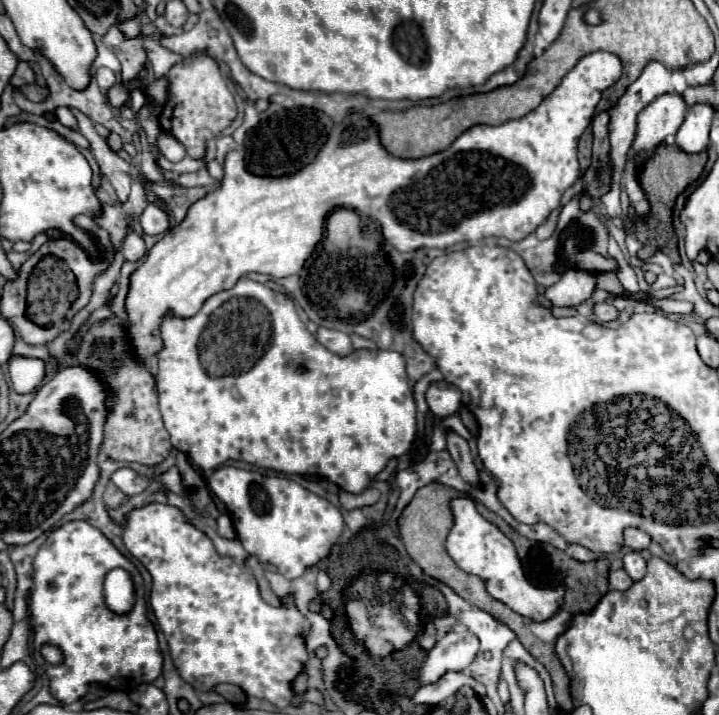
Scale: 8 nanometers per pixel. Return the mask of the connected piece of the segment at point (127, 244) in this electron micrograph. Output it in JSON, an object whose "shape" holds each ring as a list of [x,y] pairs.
{"shape":[[[131,232],[131,234],[125,238],[125,242],[123,242],[123,250],[121,250],[121,252],[123,252],[125,260],[129,260],[129,262],[137,262],[137,260],[141,260],[141,258],[145,256],[147,248],[145,248],[143,238],[141,238],[139,234]]]}

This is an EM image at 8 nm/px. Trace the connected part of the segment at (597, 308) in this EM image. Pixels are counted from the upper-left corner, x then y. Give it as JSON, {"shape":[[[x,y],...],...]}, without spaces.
{"shape":[[[609,302],[595,304],[595,306],[593,306],[593,314],[595,314],[601,322],[609,322],[609,320],[615,320],[615,318],[617,318],[617,310],[615,310],[615,306],[609,304]]]}

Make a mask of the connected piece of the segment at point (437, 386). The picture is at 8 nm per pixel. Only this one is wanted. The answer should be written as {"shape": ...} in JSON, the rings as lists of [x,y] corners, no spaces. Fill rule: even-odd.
{"shape":[[[435,382],[427,390],[427,404],[431,412],[439,418],[447,418],[451,414],[457,414],[461,408],[461,394],[457,386]]]}

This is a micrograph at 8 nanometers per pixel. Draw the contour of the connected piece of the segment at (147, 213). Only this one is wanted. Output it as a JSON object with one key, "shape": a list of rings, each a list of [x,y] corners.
{"shape":[[[147,204],[143,214],[139,216],[139,222],[141,222],[143,234],[151,234],[151,236],[161,234],[161,232],[165,232],[171,226],[169,214],[157,204]]]}

